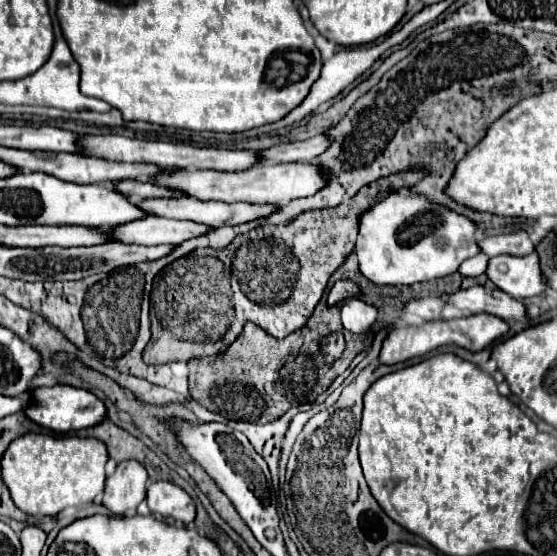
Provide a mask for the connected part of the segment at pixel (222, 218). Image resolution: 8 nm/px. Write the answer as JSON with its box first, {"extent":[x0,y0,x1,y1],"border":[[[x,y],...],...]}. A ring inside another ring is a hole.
{"extent":[135,198,277,226],"border":[[[145,198],[135,202],[139,210],[145,210],[147,216],[163,216],[173,220],[191,220],[207,226],[229,226],[249,222],[253,218],[261,218],[271,214],[277,206],[255,206],[255,204],[225,204],[225,202],[203,202],[197,198]]]}

